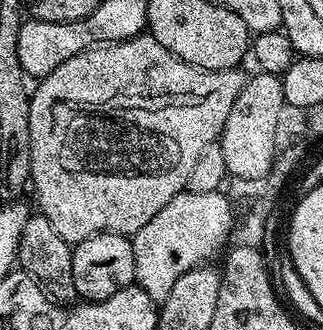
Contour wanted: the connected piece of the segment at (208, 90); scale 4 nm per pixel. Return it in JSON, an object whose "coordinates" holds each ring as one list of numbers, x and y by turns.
{"coordinates":[[143,33,136,35,132,39,118,41,117,43,104,43,100,46,87,48,84,52,78,53,74,57,70,57,68,61,63,61,62,65,58,65,53,72,41,78,35,85,36,92,33,90,30,95,29,101,29,127,30,127,30,169,31,180,30,187,33,191,36,190,36,203,38,206,39,214,45,215,50,221,50,225,54,225,54,230,57,231,58,237,62,237,67,243,78,244,86,241,95,235,102,233,114,233,115,235,133,236,138,229,142,229,142,225,146,225,146,221,150,221,150,217,154,217,154,213,158,213,158,209,162,209,162,205,166,205,175,195,179,195,181,191,185,190,188,186,188,178,190,177,190,169,194,169,194,161,198,161,198,153,202,153,202,149,213,146,219,140,223,133,223,127,226,125,226,119,230,115,230,111,234,106,234,101,238,99,238,95,242,93,244,83,246,80,243,70,233,69,231,71,207,71,201,67,190,65,186,61,182,61,178,57,174,57,174,53,170,53,170,49,162,49,162,45,158,45,158,41,153,35]]}

